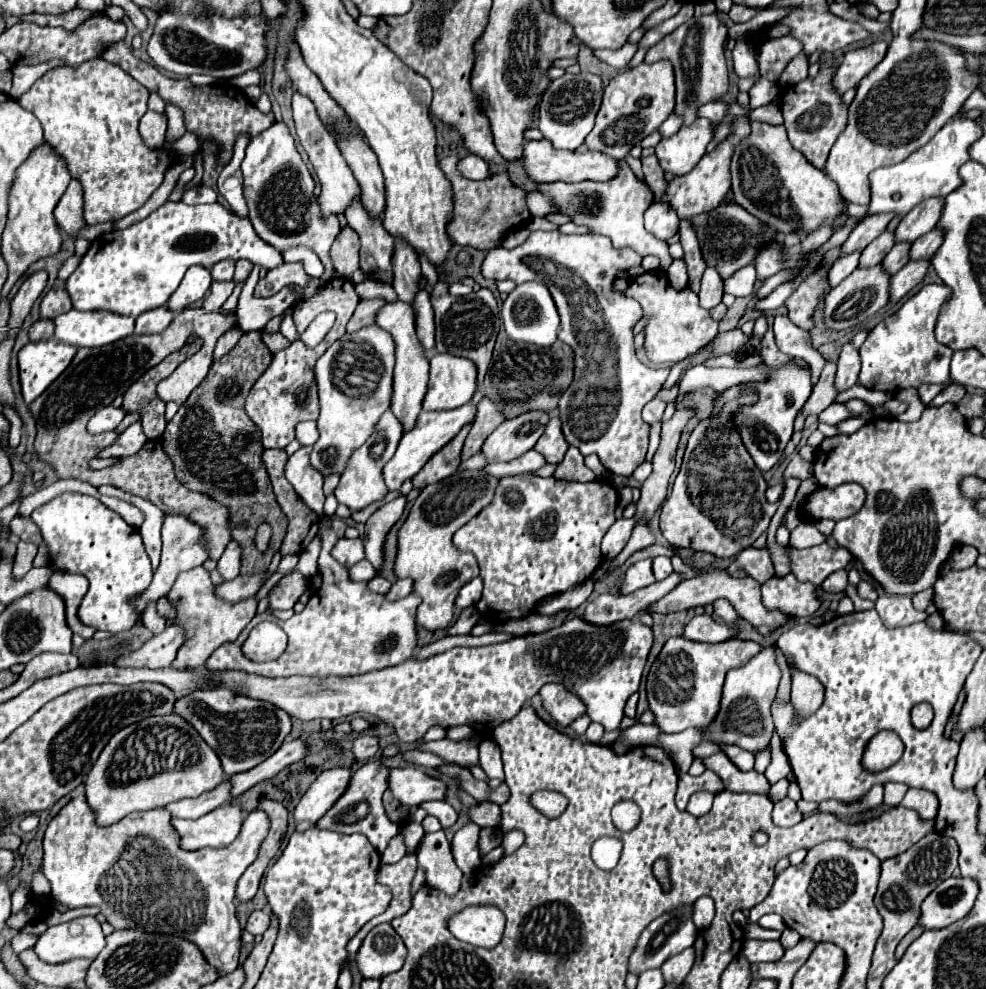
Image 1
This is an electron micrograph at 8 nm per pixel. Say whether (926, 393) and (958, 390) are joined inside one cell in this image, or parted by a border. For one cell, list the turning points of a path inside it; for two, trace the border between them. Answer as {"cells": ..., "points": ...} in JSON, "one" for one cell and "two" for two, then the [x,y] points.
{"cells":"two","points":[[929,405],[932,402],[932,399],[936,397],[936,395],[939,395],[941,392],[943,392],[945,386]]}

